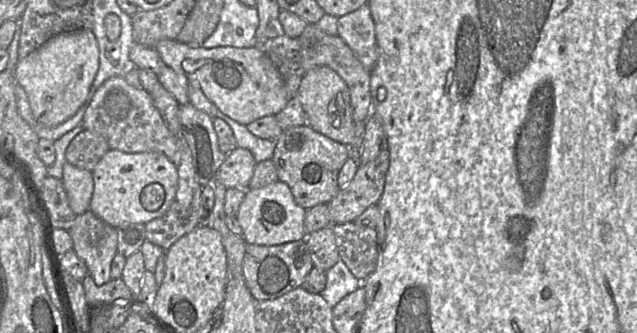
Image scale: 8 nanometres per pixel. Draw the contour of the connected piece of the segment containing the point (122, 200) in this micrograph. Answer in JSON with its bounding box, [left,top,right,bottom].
[89,149,178,229]

